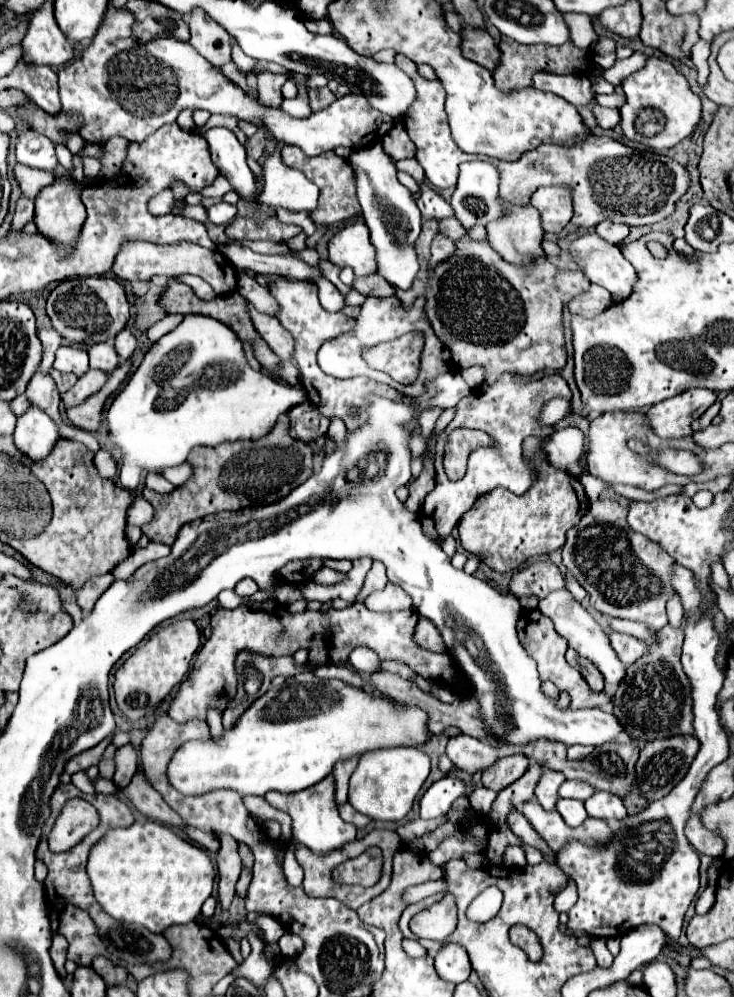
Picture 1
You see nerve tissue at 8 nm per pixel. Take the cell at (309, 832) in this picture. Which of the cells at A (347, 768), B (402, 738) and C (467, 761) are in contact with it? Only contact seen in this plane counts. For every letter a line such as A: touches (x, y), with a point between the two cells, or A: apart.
A: touches (335, 788)
B: touches (297, 790)
C: apart

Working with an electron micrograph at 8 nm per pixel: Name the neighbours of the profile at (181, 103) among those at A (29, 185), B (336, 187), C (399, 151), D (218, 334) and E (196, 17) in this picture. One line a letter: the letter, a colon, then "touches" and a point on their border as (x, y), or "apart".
A: apart
B: touches (307, 154)
C: touches (388, 131)
D: apart
E: touches (202, 55)

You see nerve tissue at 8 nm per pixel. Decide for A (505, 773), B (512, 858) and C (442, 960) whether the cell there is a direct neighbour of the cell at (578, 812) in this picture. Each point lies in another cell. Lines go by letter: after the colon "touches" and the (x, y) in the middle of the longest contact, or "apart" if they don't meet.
A: apart
B: apart
C: apart

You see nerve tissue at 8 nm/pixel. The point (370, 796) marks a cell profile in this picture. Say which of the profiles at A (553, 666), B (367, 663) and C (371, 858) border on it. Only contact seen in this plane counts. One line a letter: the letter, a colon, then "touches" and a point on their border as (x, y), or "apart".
A: apart
B: apart
C: apart

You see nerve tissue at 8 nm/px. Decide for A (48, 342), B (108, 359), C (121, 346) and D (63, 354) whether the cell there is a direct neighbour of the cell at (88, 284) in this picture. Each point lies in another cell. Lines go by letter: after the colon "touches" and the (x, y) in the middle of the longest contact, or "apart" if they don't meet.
A: touches (55, 330)
B: touches (99, 342)
C: touches (120, 331)
D: touches (79, 345)

